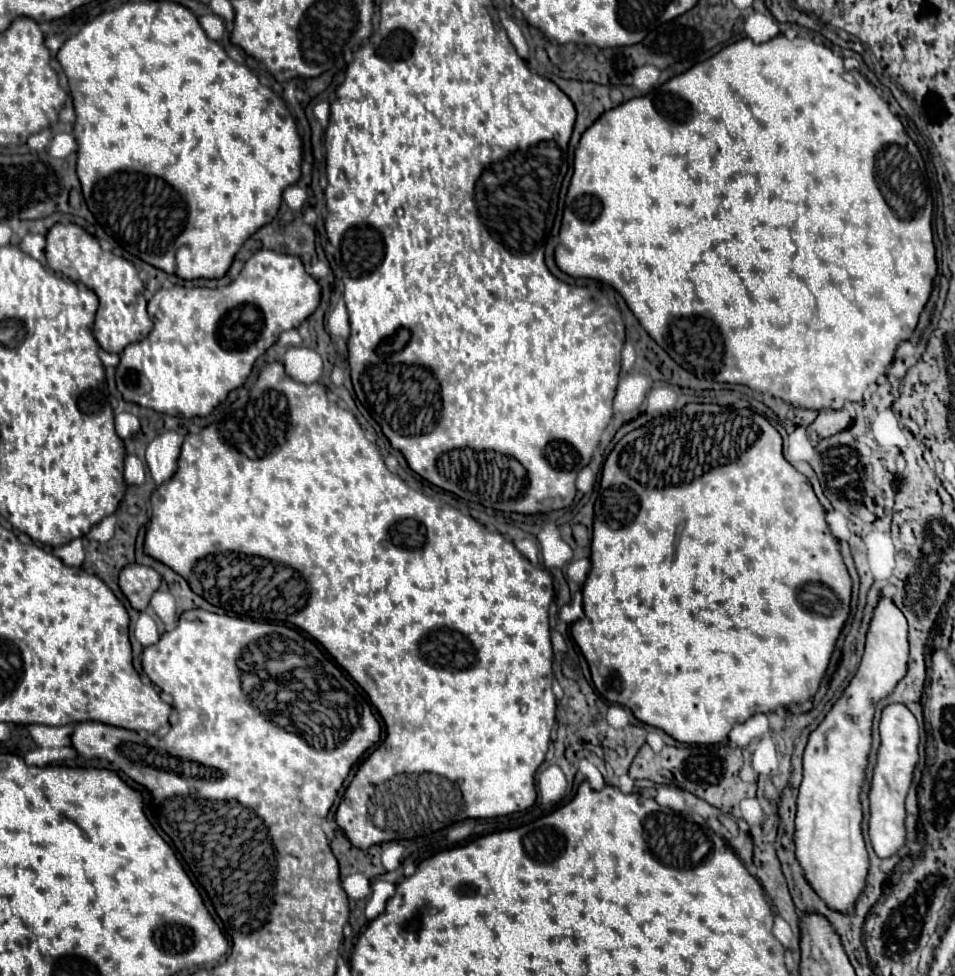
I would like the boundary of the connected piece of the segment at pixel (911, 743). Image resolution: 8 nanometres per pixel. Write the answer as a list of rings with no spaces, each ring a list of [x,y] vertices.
[[[890,704],[884,708],[880,718],[880,750],[878,750],[878,764],[874,768],[872,788],[870,788],[870,828],[868,836],[876,856],[890,858],[906,844],[906,810],[904,798],[910,790],[914,768],[918,764],[918,742],[920,730],[914,714],[902,704]]]

